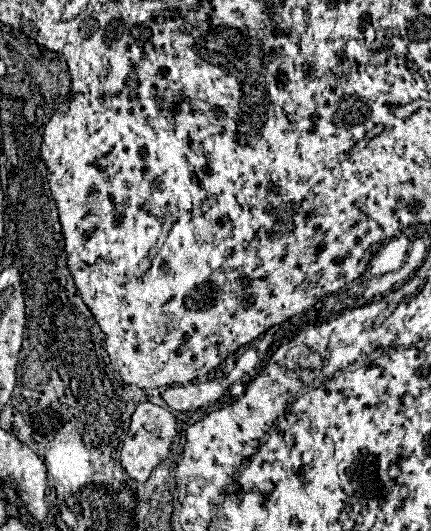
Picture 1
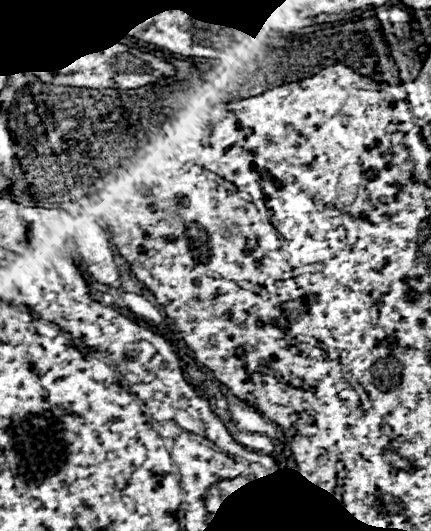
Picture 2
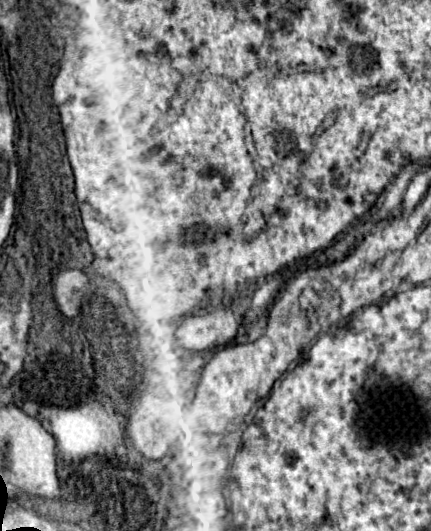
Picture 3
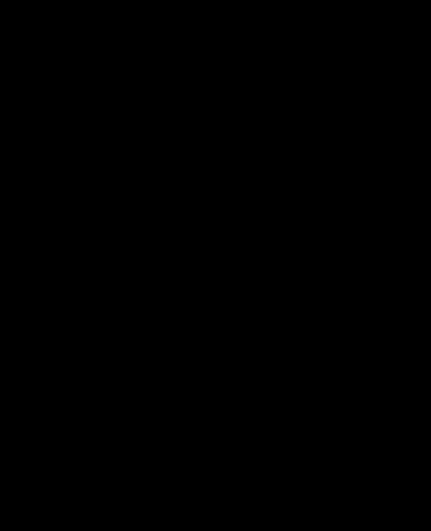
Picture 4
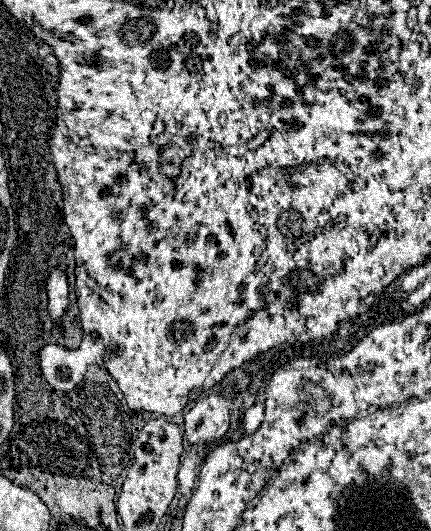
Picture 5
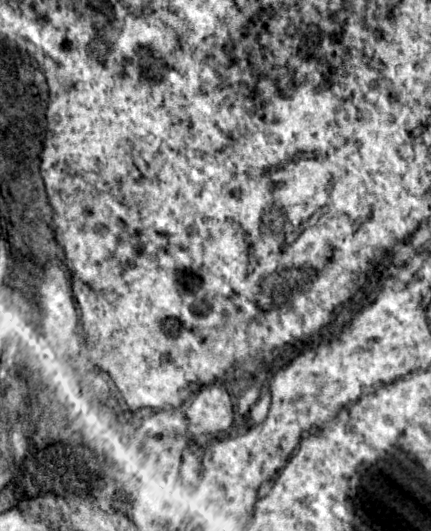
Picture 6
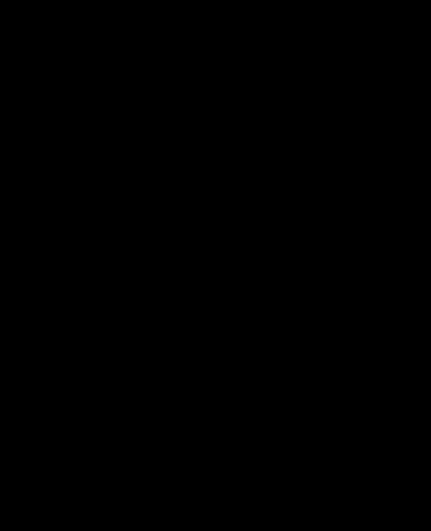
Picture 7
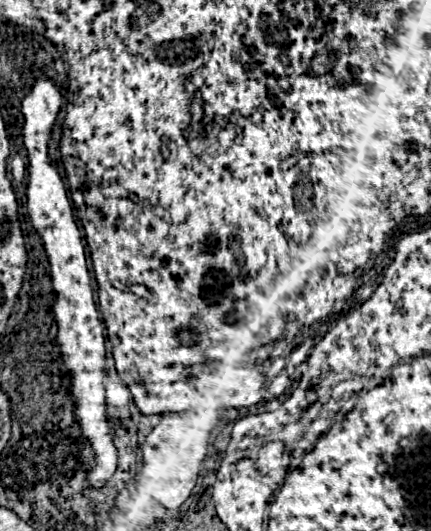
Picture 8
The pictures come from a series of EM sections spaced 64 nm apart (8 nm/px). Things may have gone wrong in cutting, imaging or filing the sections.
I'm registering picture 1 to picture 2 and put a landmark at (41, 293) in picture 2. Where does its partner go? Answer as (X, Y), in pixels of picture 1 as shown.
(226, 446)

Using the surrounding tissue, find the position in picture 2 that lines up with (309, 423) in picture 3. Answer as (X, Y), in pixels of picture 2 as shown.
(21, 365)

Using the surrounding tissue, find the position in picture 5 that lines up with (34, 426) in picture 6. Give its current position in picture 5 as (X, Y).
(19, 400)

